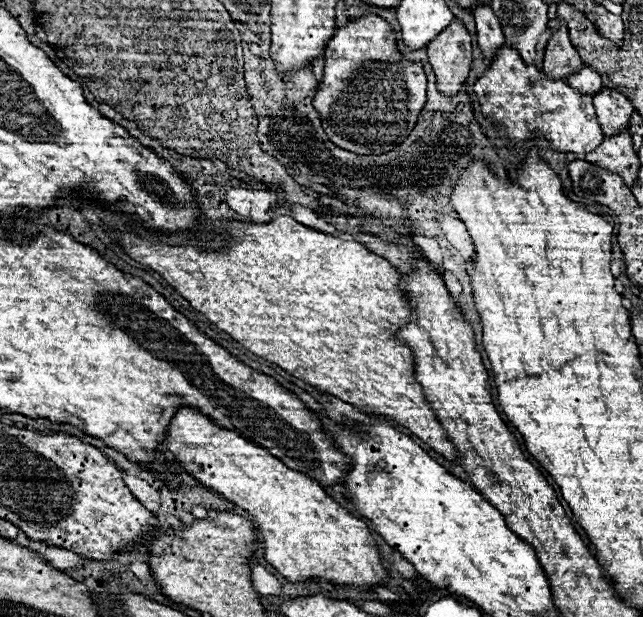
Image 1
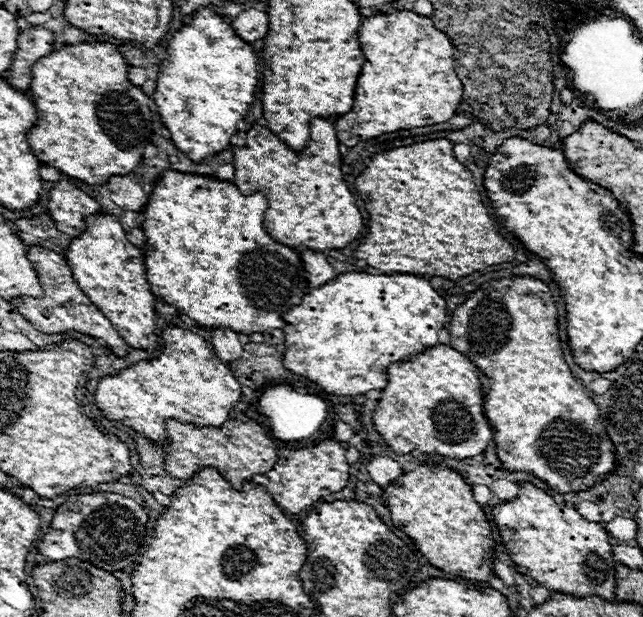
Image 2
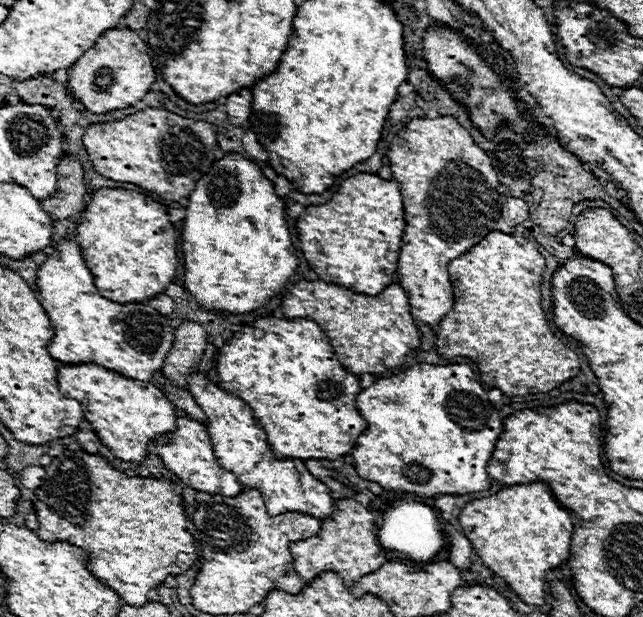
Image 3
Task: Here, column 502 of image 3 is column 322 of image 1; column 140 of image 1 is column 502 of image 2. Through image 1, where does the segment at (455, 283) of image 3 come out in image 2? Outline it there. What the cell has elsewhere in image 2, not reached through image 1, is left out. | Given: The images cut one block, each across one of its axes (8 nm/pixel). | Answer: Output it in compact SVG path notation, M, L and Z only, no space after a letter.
M428 140L406 148L376 154L370 166L356 178L356 190L370 214L370 230L356 246L356 258L366 260L382 274L410 272L416 276L442 276L446 280L460 280L494 264L512 262L516 252L508 240L498 234L496 222L488 216L486 206L478 194L472 172L462 166L452 152L450 140Z

